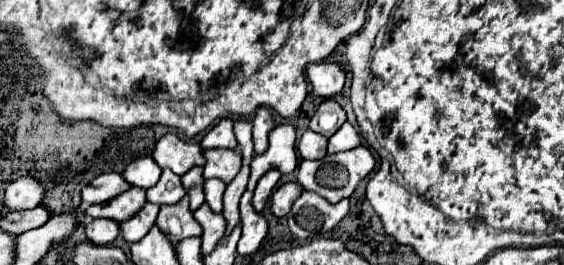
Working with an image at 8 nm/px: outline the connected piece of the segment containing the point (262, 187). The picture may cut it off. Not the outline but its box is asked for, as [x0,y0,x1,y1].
[252,171,280,213]

